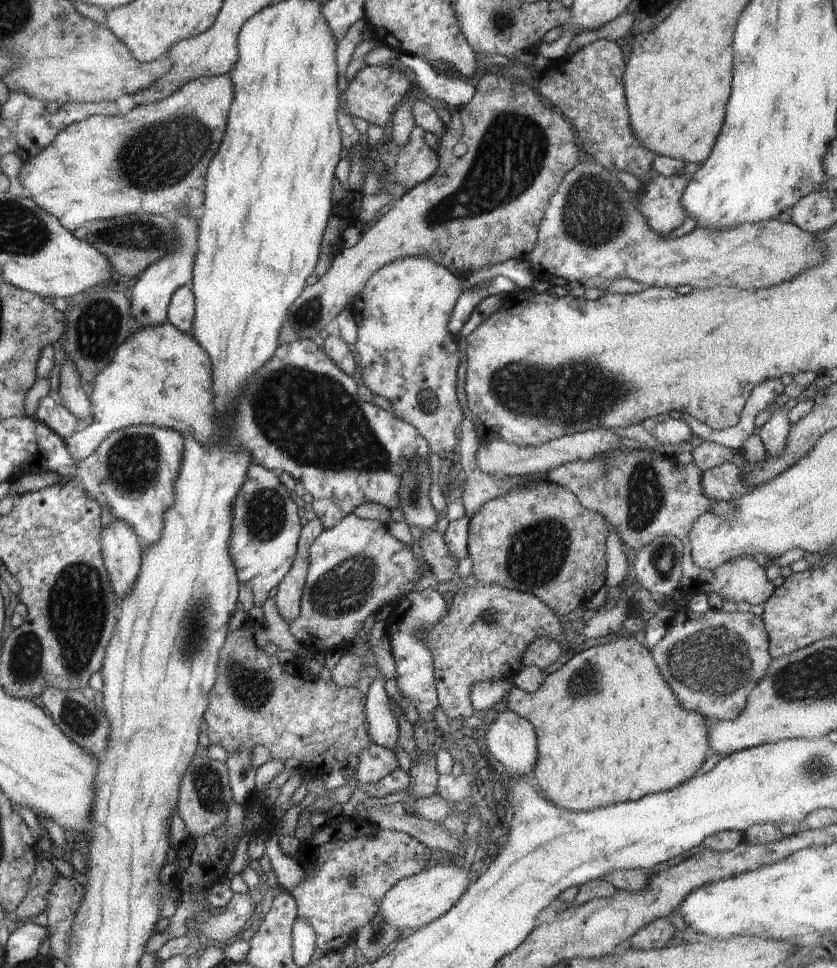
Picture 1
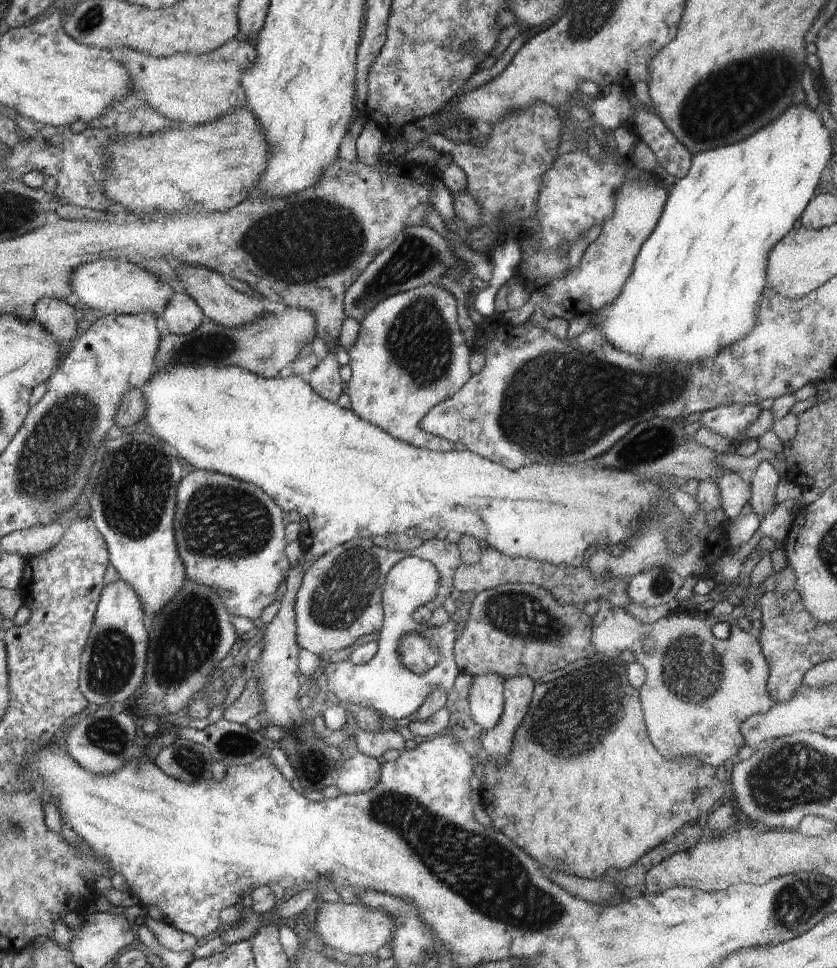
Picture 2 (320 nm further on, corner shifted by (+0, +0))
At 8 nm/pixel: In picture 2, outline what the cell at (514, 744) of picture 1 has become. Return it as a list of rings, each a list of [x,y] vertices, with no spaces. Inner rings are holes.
[[[498,674],[473,676],[474,684],[468,694],[468,714],[484,731],[492,730],[504,710],[503,682]]]

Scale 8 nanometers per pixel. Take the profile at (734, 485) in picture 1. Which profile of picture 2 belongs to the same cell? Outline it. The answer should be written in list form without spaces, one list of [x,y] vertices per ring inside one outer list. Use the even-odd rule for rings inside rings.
[[[728,470],[722,472],[716,482],[720,490],[721,510],[724,511],[729,522],[737,518],[750,501],[751,486],[744,482],[738,473]]]

